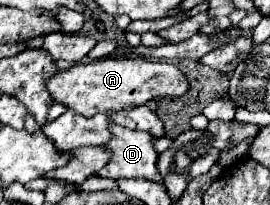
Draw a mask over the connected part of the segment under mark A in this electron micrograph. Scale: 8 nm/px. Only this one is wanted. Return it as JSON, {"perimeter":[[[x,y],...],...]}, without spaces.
{"perimeter":[[[141,57],[137,59],[101,59],[87,65],[73,65],[61,71],[53,83],[49,83],[53,99],[67,109],[83,117],[93,117],[95,113],[121,111],[145,105],[147,101],[161,97],[181,97],[189,91],[187,77],[169,63],[151,63]]]}

